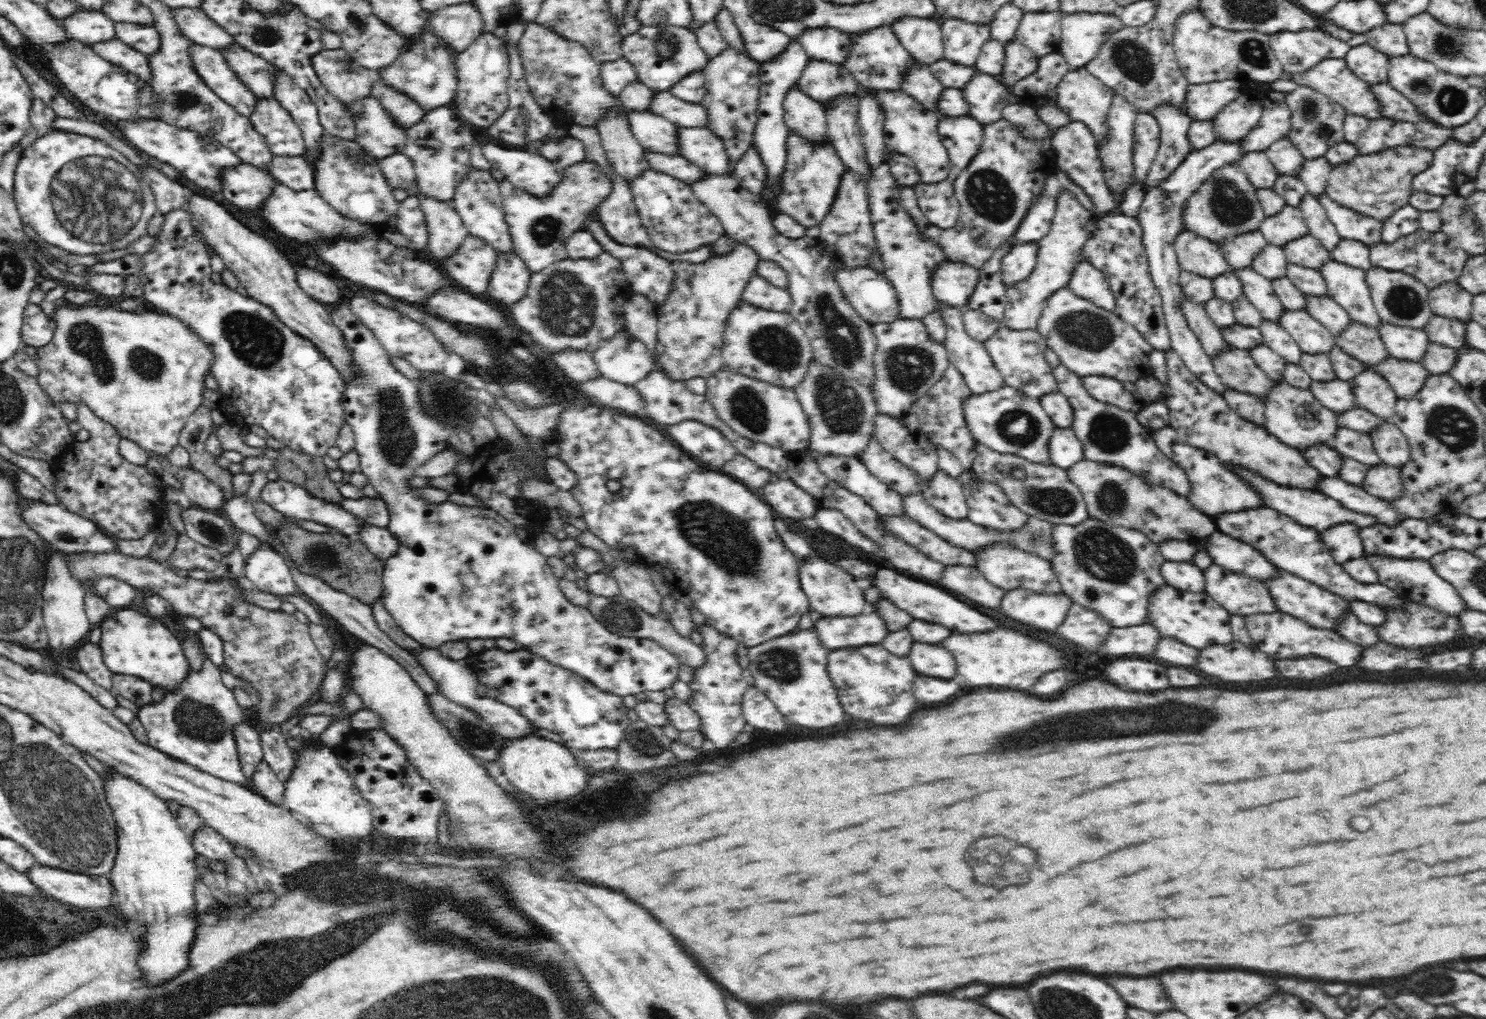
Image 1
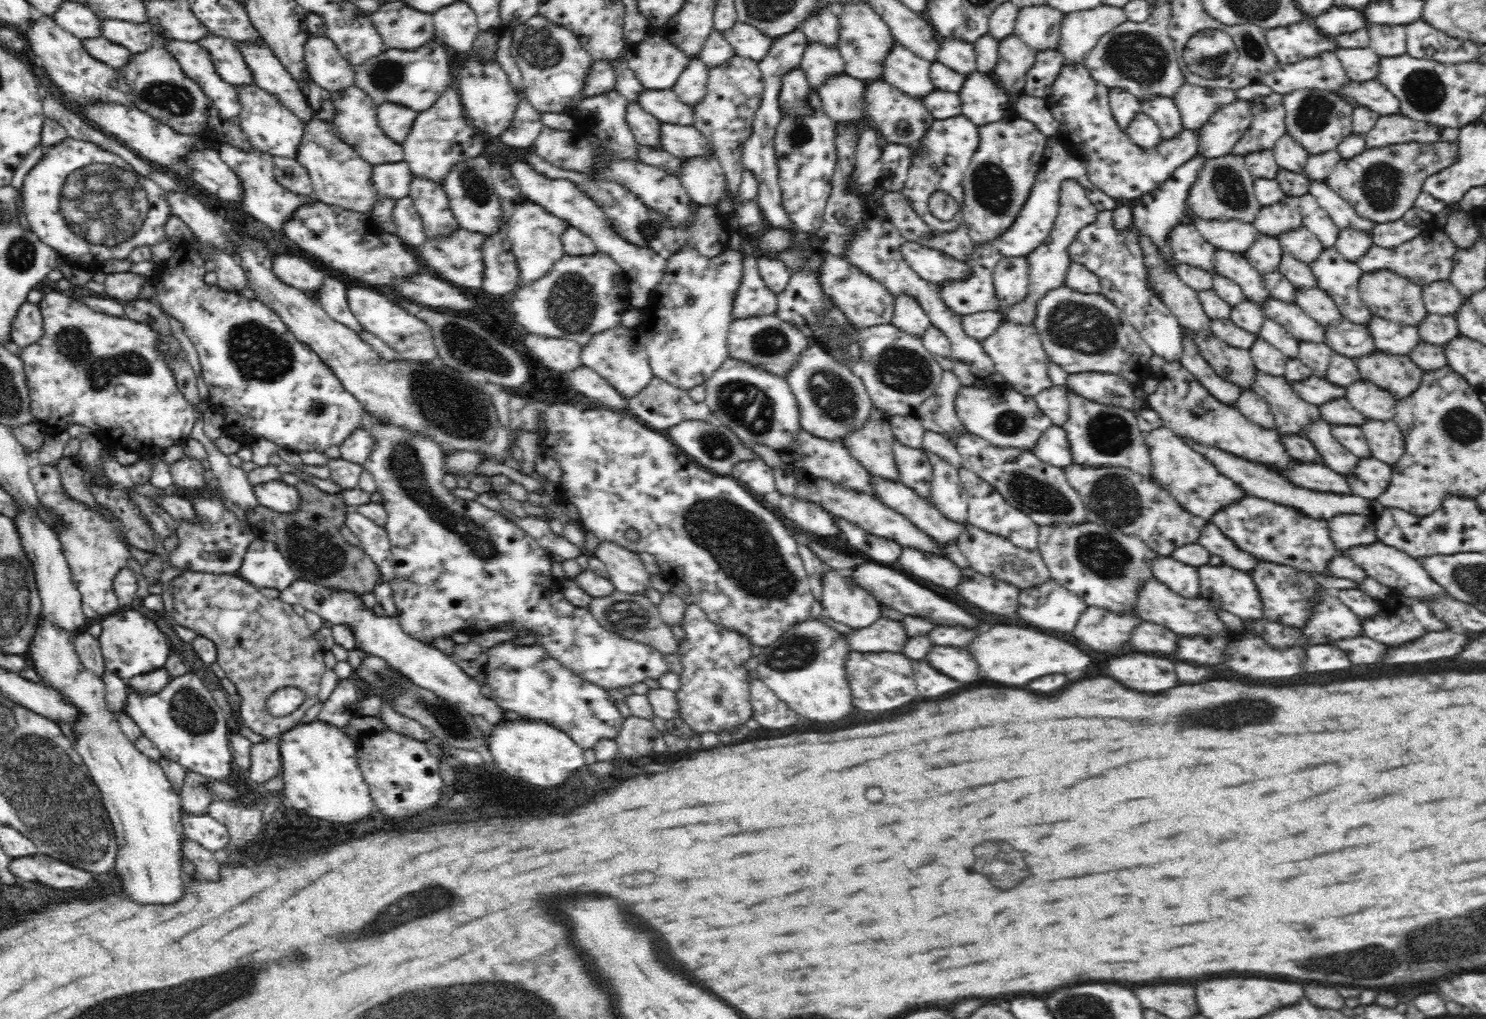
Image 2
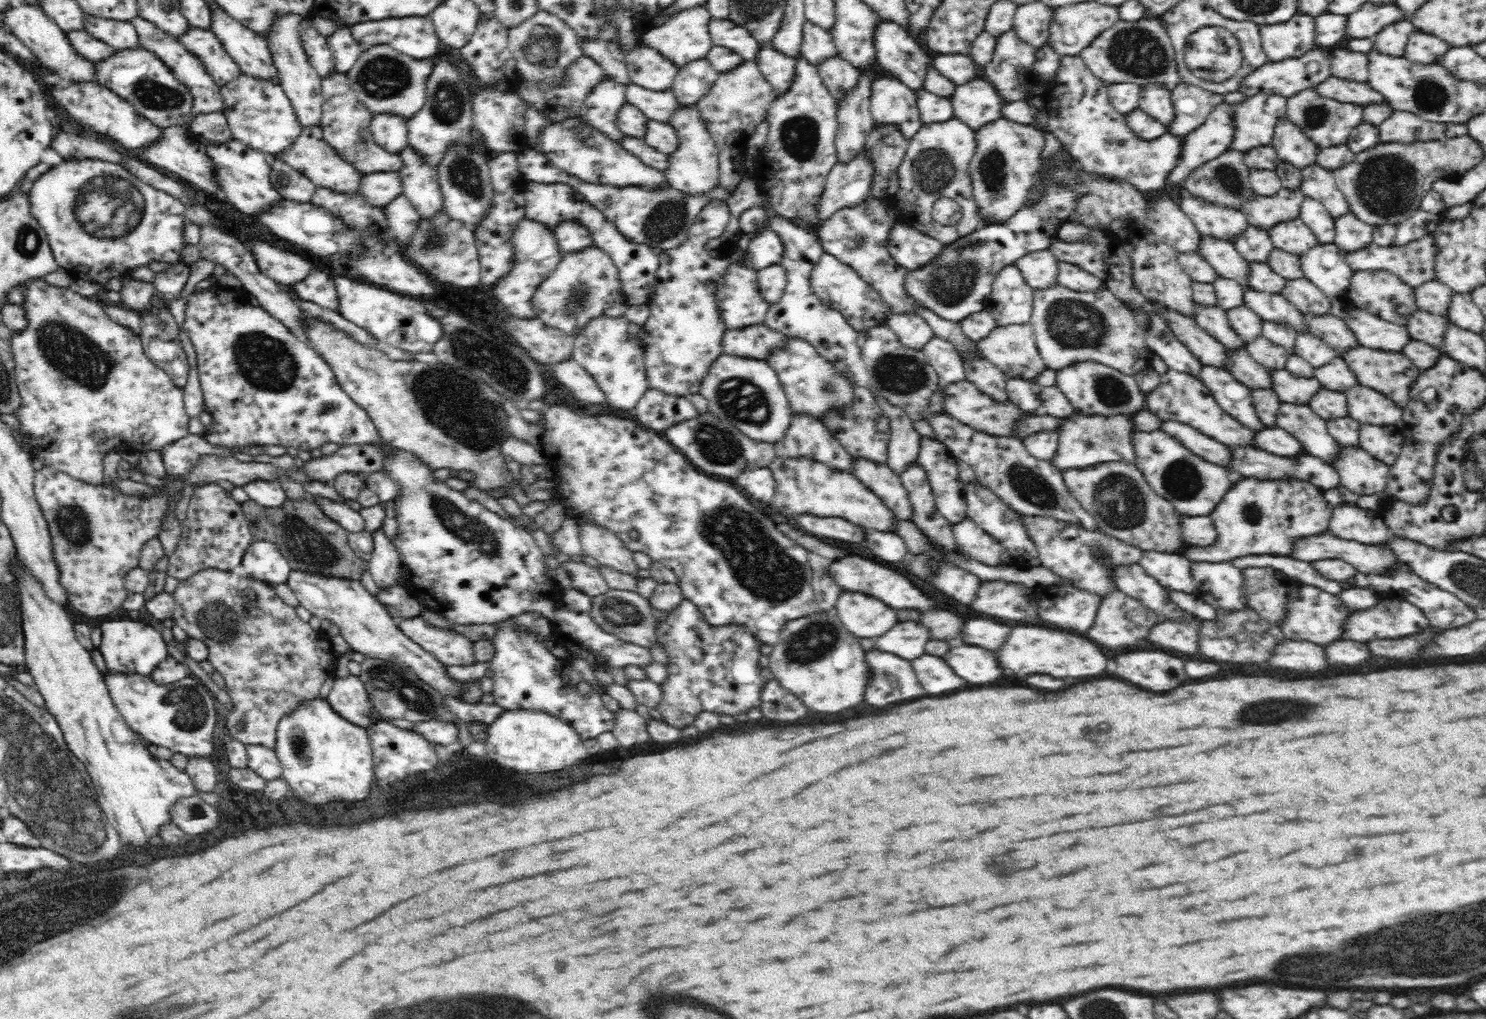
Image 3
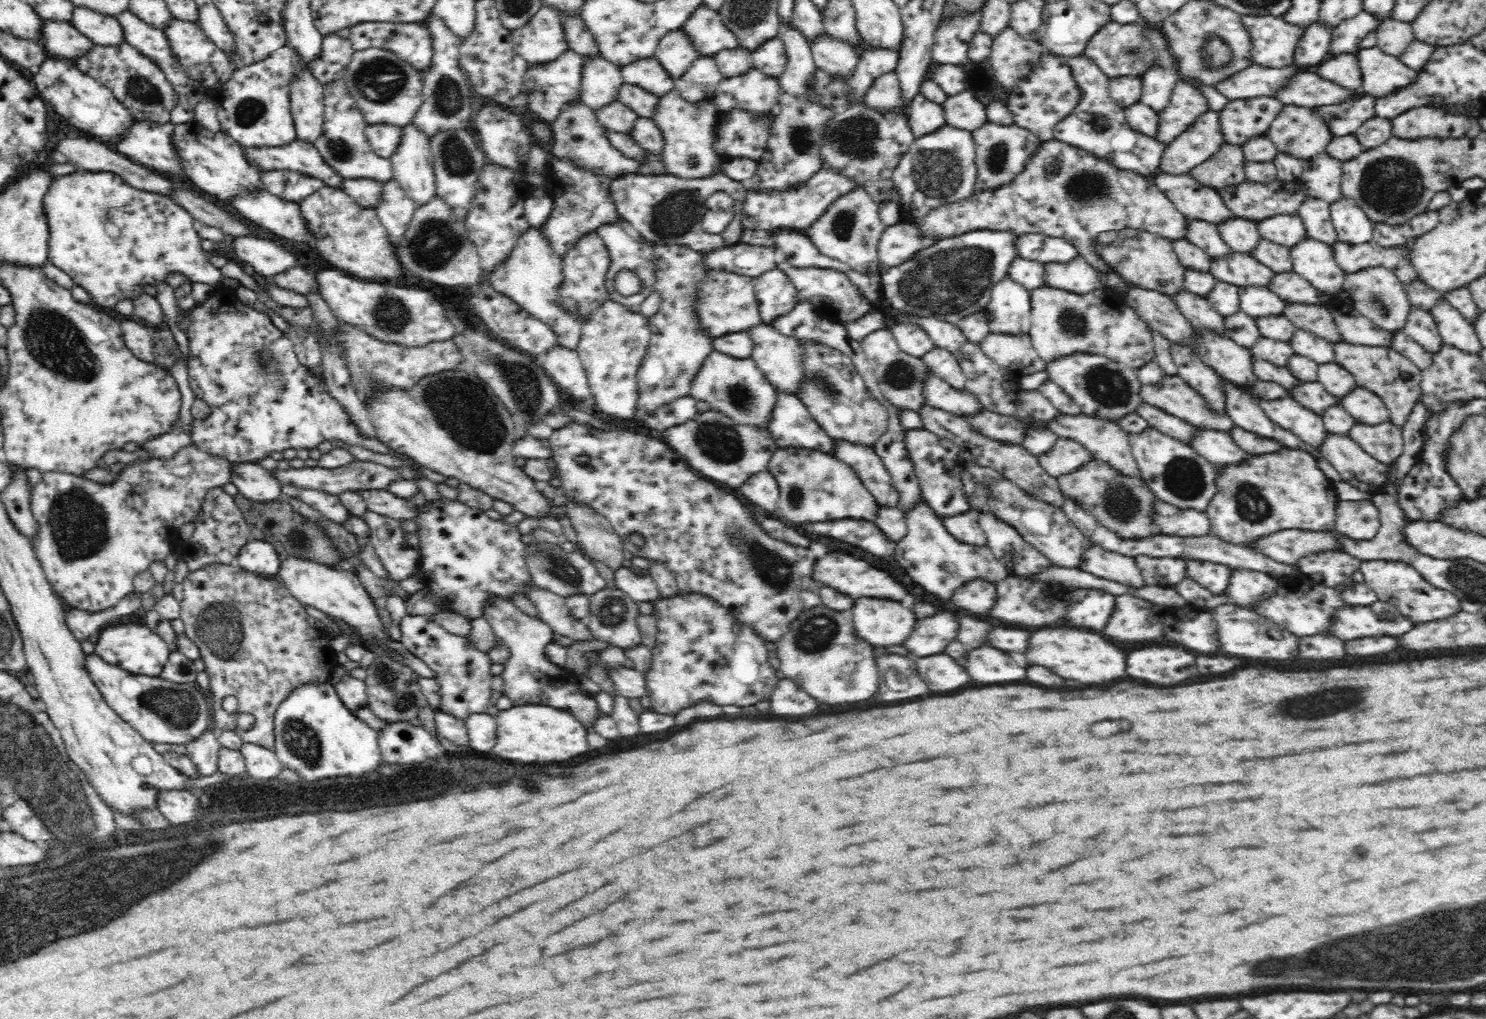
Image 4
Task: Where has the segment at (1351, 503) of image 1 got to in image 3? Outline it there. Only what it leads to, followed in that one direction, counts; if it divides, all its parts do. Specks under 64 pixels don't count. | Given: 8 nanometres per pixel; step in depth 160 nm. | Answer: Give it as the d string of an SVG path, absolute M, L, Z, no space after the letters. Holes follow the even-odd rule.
M1256 447L1232 448L1232 451L1234 451L1234 460L1232 460L1231 470L1244 477L1254 477L1258 480L1310 482L1312 486L1320 488L1322 492L1328 488L1336 488L1336 486L1341 485L1340 477L1338 472L1332 468L1333 465L1312 455L1304 453L1297 457L1283 457Z

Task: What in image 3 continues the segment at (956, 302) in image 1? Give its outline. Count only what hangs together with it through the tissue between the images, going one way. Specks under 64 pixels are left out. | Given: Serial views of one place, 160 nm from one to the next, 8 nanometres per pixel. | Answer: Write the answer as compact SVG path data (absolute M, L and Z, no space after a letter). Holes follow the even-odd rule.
M896 224L888 245L890 254L898 264L910 270L918 270L942 256L944 245L932 239L916 228L910 229L904 224Z

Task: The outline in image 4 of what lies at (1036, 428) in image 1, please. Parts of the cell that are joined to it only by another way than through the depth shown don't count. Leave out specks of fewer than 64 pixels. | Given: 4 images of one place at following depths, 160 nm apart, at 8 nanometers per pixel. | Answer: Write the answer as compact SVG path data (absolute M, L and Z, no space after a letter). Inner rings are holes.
M930 374L924 386L926 404L961 417L973 417L986 407L966 388L954 388L941 378Z

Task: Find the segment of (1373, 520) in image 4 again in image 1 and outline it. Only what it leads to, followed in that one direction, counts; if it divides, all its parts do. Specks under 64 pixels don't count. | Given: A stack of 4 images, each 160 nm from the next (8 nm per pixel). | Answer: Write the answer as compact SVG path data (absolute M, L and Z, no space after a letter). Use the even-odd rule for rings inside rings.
M1348 522L1319 533L1319 537L1336 564L1345 565L1350 560L1364 556L1358 531L1358 527Z

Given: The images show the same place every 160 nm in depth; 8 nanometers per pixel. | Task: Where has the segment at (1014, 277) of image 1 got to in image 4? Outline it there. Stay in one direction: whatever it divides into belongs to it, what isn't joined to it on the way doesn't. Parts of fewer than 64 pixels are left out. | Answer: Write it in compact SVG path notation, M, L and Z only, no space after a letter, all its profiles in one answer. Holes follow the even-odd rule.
M1009 274L995 282L984 310L991 332L1028 333L1031 327L1030 298L1030 291Z

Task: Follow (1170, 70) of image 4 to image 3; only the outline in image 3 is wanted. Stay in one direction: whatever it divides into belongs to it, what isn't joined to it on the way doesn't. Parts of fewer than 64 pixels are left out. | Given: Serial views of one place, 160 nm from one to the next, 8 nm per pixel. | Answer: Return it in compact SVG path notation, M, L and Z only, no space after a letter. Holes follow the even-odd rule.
M1154 84L1142 87L1139 108L1166 128L1170 128L1172 122L1174 122L1175 112L1171 99L1171 91L1161 86Z

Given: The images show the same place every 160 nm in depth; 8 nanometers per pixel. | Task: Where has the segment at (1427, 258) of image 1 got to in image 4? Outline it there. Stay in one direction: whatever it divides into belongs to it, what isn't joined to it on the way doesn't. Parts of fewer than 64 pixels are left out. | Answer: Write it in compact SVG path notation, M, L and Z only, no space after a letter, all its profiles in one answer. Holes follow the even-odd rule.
M1366 242L1361 245L1333 244L1334 258L1347 273L1355 273L1372 267L1382 267L1393 272L1403 285L1418 281L1418 269L1412 262L1413 247L1400 245L1382 247L1378 243Z

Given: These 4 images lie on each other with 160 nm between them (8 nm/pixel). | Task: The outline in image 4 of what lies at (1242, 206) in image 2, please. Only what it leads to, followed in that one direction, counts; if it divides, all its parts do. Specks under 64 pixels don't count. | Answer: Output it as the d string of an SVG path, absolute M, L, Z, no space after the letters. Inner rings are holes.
M1226 143L1211 160L1196 166L1189 175L1198 185L1220 194L1247 182L1245 164L1242 147Z

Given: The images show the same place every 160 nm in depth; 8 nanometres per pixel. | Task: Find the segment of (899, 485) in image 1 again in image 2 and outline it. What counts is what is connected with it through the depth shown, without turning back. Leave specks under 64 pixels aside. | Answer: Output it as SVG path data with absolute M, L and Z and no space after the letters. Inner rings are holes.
M872 408L866 426L852 432L843 444L872 476L880 481L900 482L893 453L895 440L887 416Z

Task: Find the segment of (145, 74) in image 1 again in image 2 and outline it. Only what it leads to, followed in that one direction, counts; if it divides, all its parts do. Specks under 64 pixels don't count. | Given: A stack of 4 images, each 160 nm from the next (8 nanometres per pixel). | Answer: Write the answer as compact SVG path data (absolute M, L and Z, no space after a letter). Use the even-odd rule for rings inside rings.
M104 36L82 40L85 49L92 57L105 62L115 69L124 69L133 60L133 52L125 46L108 40Z

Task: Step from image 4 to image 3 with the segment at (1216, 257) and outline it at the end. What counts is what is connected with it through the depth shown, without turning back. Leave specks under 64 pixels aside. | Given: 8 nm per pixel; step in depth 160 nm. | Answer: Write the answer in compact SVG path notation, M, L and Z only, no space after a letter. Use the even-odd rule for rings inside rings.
M1202 237L1198 253L1206 259L1218 276L1235 280L1245 288L1249 287L1250 263L1242 258L1234 244L1216 238Z

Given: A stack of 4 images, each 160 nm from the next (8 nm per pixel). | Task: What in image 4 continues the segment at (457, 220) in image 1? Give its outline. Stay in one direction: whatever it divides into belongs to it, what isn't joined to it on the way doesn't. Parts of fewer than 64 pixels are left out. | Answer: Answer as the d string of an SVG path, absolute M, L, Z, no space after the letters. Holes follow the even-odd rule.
M414 126L402 127L402 140L389 160L393 163L393 179L417 208L438 197L429 138Z

